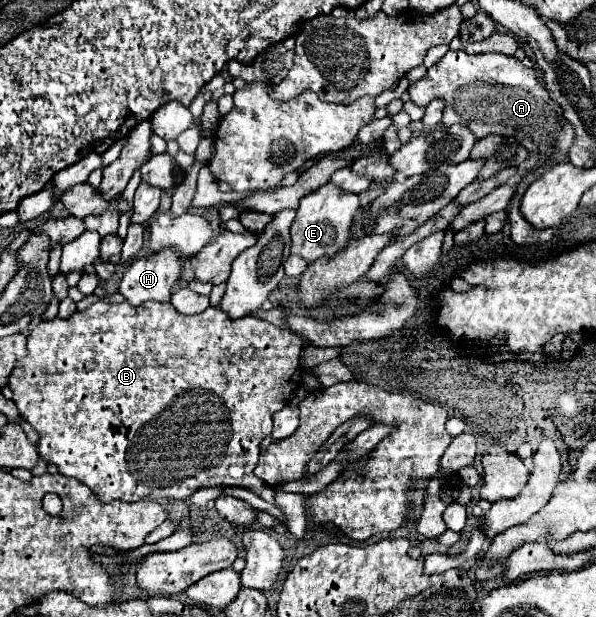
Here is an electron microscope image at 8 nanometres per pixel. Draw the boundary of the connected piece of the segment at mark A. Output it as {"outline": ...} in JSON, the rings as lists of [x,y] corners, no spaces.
{"outline":[[[447,51],[445,57],[427,69],[427,75],[409,87],[411,101],[427,107],[433,99],[443,99],[443,127],[455,123],[471,129],[475,139],[487,135],[517,137],[529,153],[537,153],[545,163],[567,163],[575,129],[563,117],[563,109],[549,97],[543,79],[535,69],[525,67],[515,57],[505,55],[469,55],[465,51]]]}

